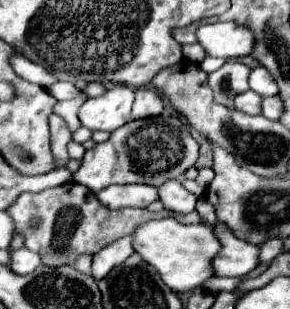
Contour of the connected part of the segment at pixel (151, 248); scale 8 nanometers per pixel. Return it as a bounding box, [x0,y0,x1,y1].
[133,217,221,293]

